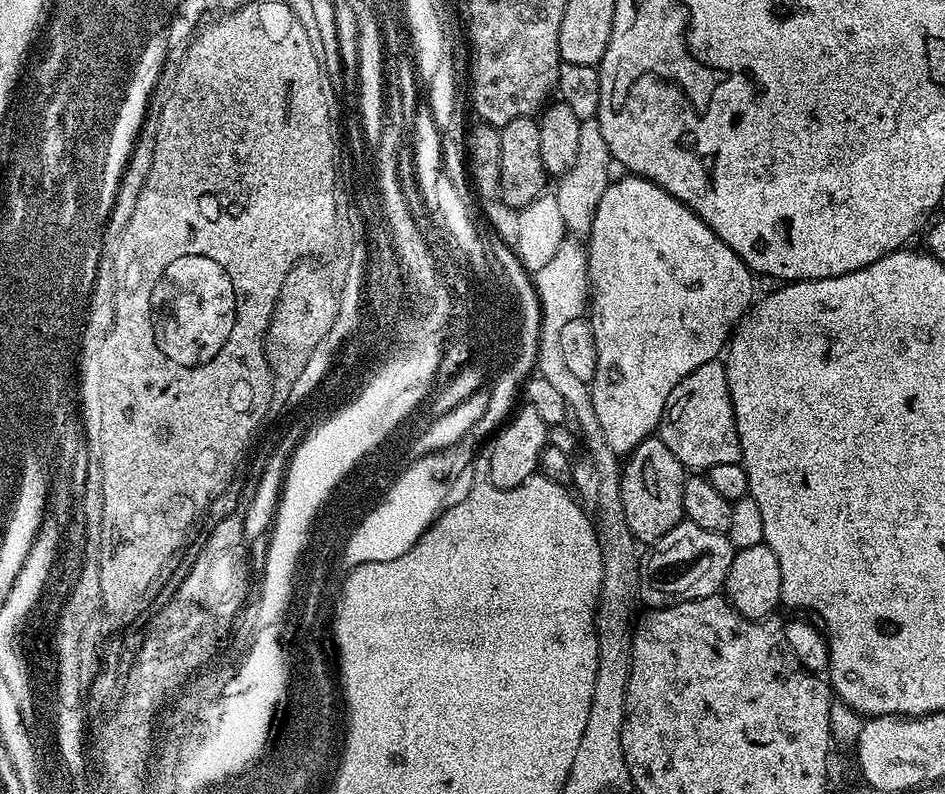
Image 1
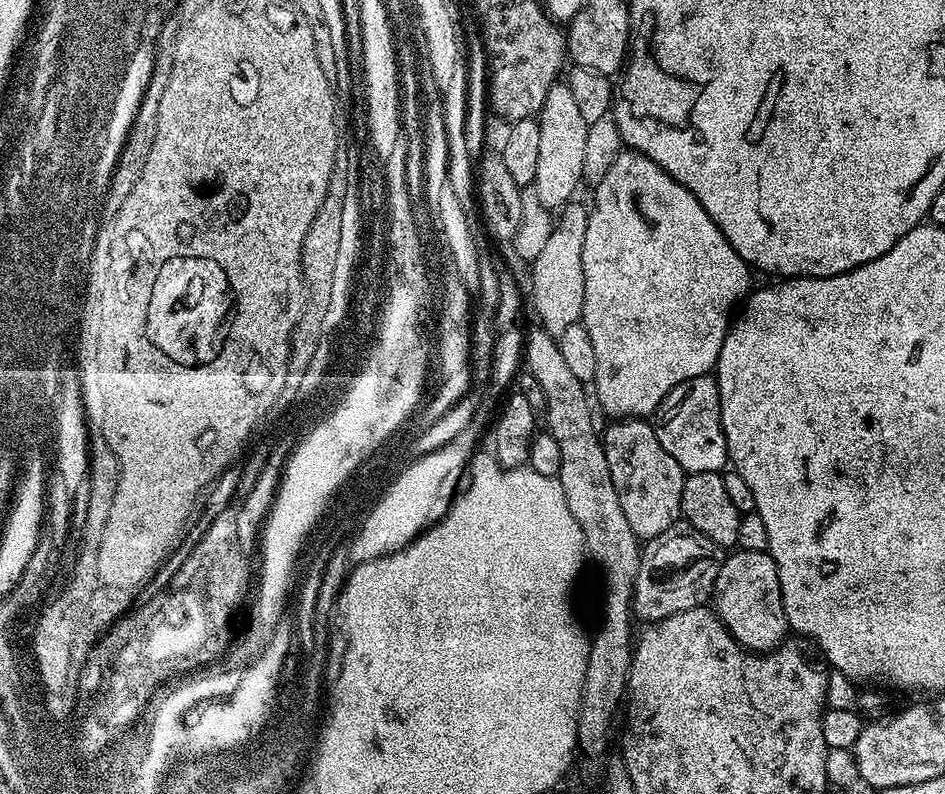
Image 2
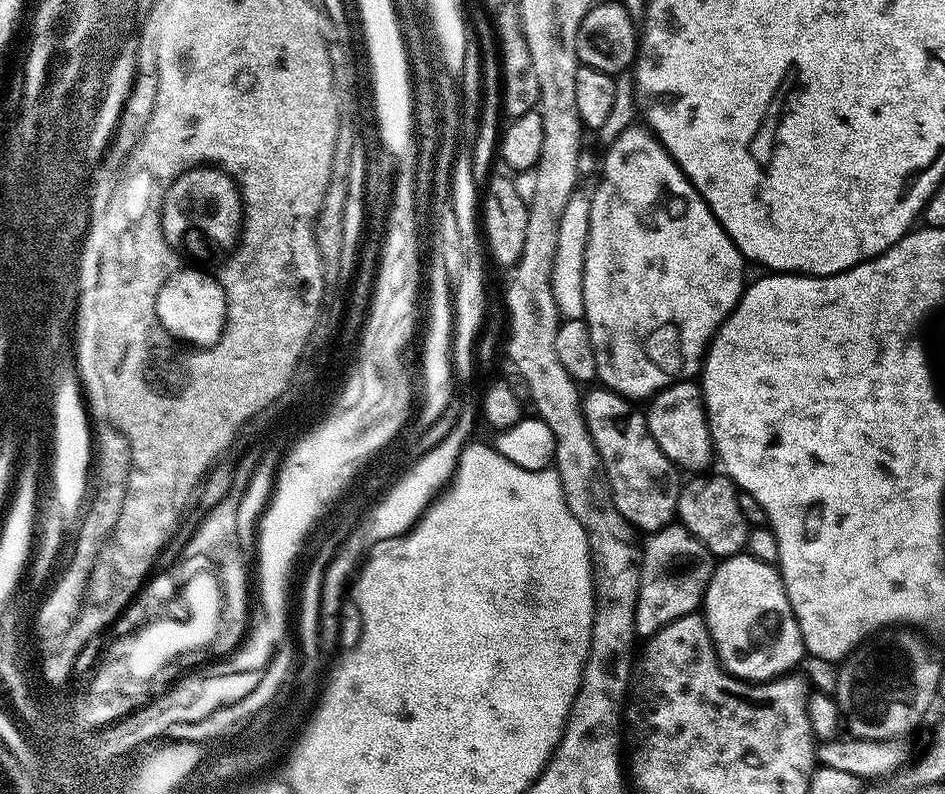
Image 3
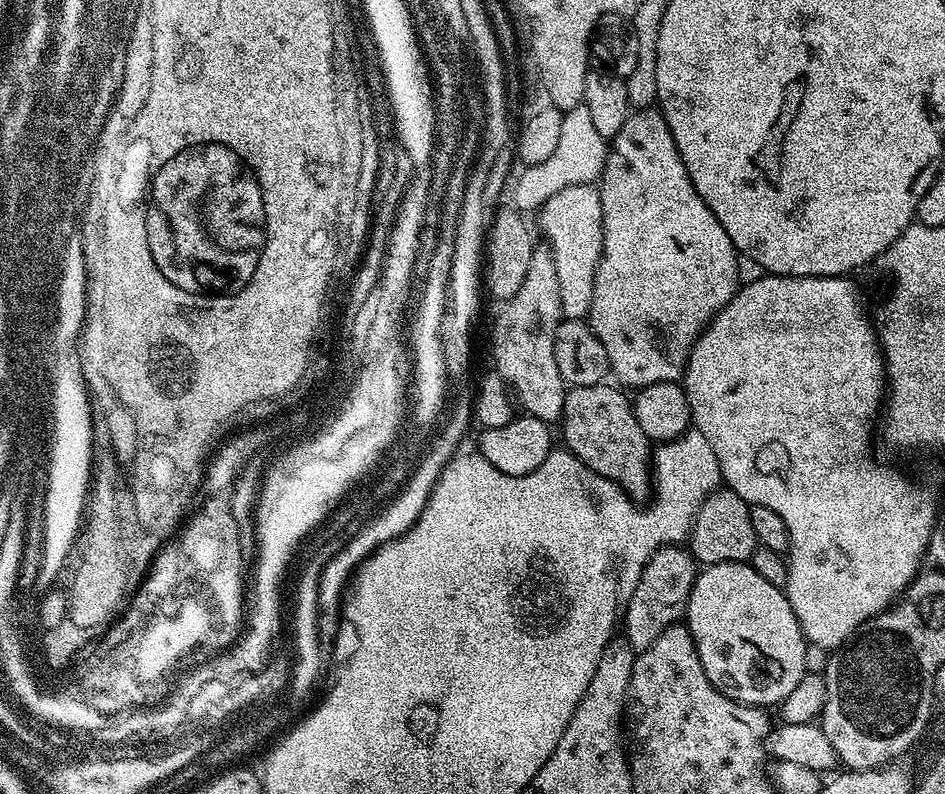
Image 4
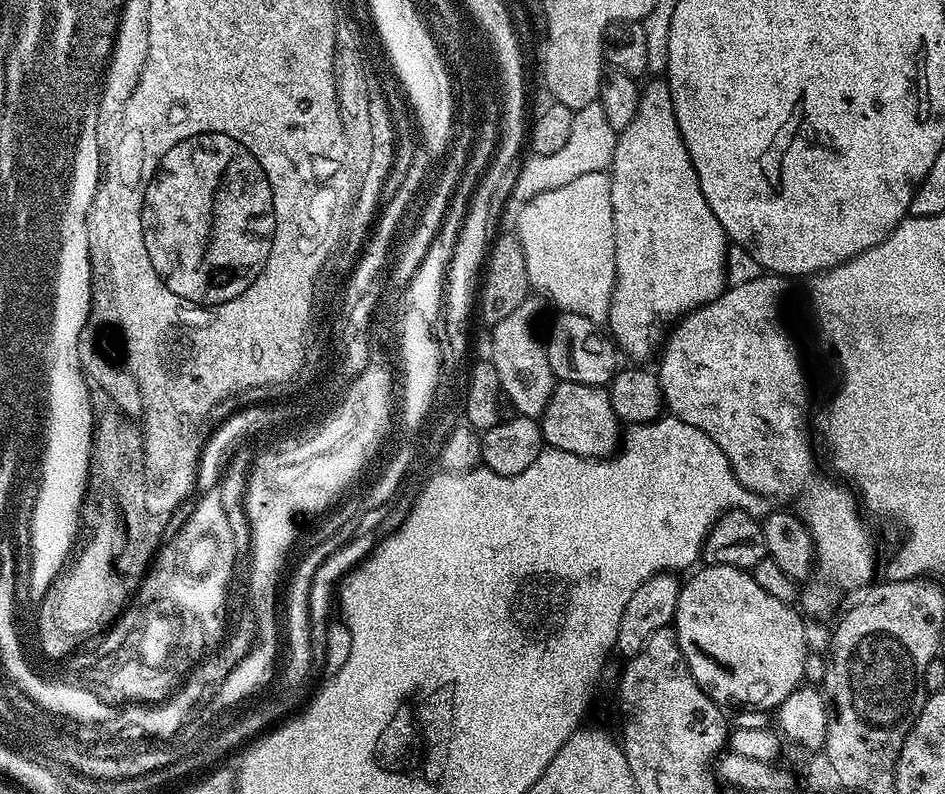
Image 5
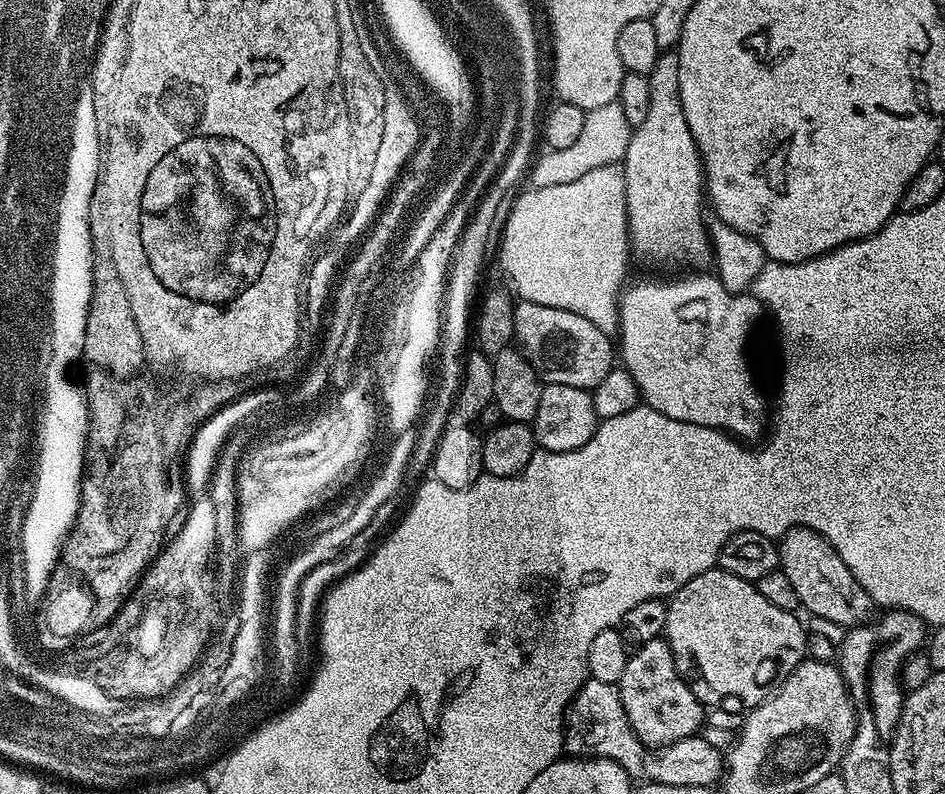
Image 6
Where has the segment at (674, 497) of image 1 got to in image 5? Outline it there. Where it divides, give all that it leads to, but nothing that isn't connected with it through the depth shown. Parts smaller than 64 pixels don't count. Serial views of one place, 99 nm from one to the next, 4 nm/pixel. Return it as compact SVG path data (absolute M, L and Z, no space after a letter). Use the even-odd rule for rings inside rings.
M557 383L550 394L546 410L538 418L538 423L547 447L573 452L579 456L611 457L622 440L622 422L614 414L614 406L607 391L594 384Z

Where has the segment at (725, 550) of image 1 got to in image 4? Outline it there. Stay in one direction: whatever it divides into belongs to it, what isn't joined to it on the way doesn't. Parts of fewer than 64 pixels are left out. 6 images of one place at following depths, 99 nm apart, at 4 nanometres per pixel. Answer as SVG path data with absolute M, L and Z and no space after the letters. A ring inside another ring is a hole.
M684 546L660 548L642 565L635 581L636 589L629 600L627 597L626 607L622 612L622 636L633 652L639 654L654 646L658 634L662 634L662 630L677 623L687 613L690 590L697 575L697 561L691 551Z

